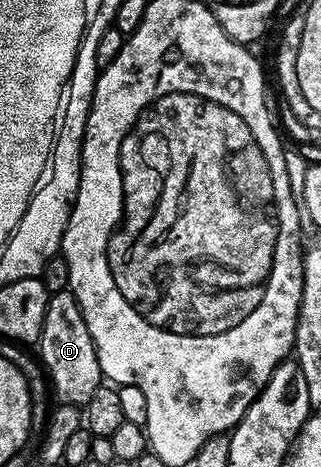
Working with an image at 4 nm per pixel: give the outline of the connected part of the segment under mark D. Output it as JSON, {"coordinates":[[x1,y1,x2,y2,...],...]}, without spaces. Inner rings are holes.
{"coordinates":[[72,292,49,295,39,348,38,359,48,377,51,395,62,404,88,404,90,398,94,398,94,390,101,388,102,377,94,338,90,338,90,330,86,330,86,318,82,318,82,310]]}

